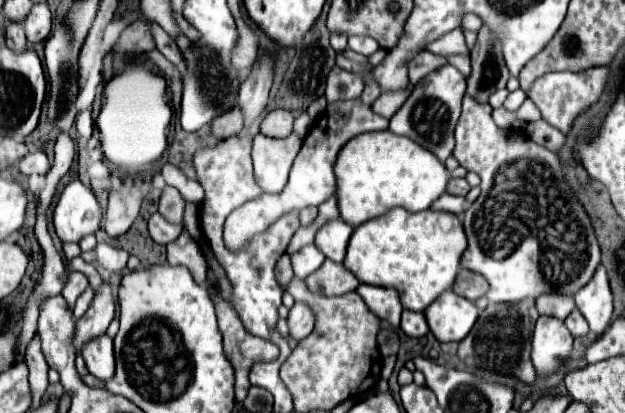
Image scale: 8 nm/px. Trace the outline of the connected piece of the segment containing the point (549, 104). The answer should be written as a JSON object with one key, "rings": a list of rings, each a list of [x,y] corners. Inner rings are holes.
{"rings":[[[599,66],[599,68],[589,68],[583,72],[549,72],[541,78],[535,80],[535,84],[529,88],[527,96],[535,102],[535,106],[539,108],[543,120],[547,120],[551,126],[559,128],[563,134],[567,134],[569,126],[573,124],[573,120],[593,102],[599,100],[605,80],[607,80],[607,66]]]}

